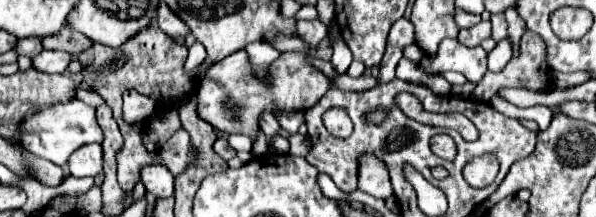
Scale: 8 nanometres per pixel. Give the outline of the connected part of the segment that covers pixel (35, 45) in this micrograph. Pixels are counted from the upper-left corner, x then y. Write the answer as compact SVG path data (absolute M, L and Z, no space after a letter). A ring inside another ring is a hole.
M27 37L18 40L18 46L16 46L16 53L18 56L28 56L30 60L34 57L34 54L38 54L42 50L42 46L40 46L40 40L38 37ZM30 42L32 42L32 46L30 46Z

